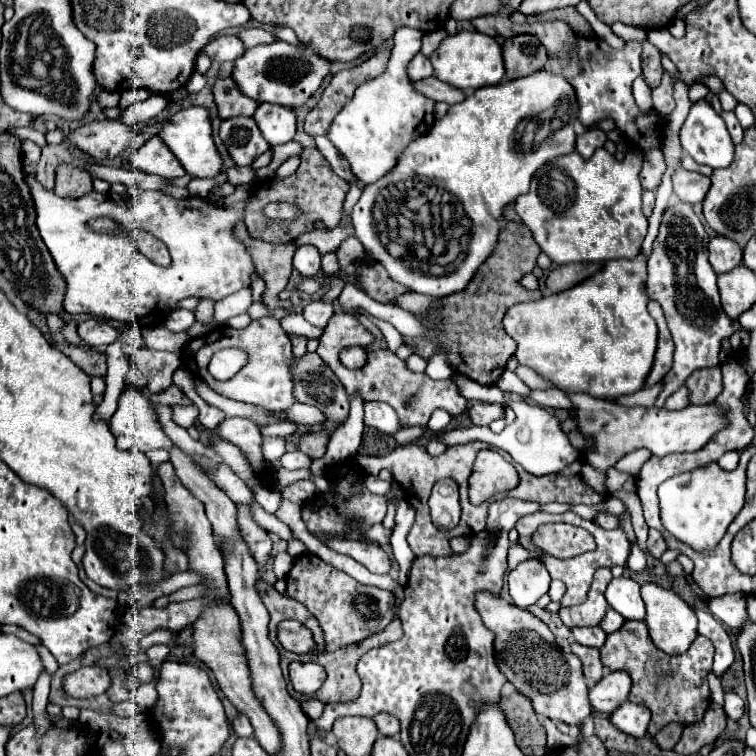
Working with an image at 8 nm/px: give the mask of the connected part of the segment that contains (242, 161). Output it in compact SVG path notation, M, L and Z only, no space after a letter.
M249 116L223 120L219 134L237 166L251 166L257 156L269 150L269 142L265 142L255 120Z

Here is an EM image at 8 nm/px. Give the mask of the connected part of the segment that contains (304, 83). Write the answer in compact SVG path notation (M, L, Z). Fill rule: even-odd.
M277 40L273 44L247 50L245 56L241 56L241 60L235 62L233 80L245 96L257 100L259 104L273 102L289 108L299 108L321 86L323 78L329 74L329 66L331 62L319 56L309 44L293 46Z

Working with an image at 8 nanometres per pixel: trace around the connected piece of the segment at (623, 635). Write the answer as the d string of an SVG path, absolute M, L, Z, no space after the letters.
M627 620L617 632L607 636L607 642L601 648L601 662L607 670L625 670L633 678L629 700L645 704L651 710L653 716L647 732L653 738L669 722L693 724L701 720L711 704L707 674L711 672L713 652L715 648L711 640L697 636L685 654L669 656L655 648L645 622Z

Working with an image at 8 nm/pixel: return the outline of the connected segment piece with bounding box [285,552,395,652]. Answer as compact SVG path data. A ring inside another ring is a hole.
M301 554L295 558L293 568L287 574L287 596L301 602L319 622L325 646L329 652L357 644L371 634L381 632L395 618L395 596L387 590L379 590L373 586L363 586L345 572L325 564L315 554Z

